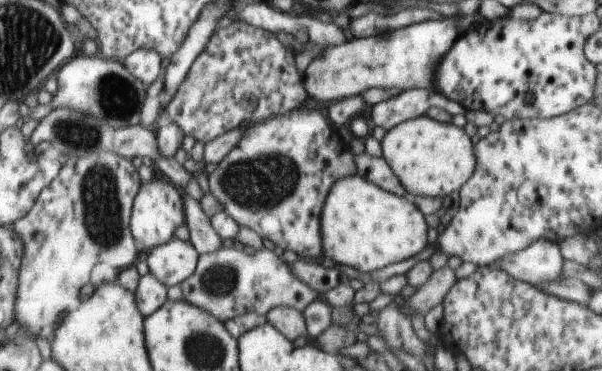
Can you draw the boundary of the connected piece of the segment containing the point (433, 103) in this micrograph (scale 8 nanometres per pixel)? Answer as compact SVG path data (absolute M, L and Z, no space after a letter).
M413 88L371 106L369 116L375 127L387 132L401 122L424 116L432 107L446 111L450 116L465 115L467 112L457 102L449 101L433 88Z

